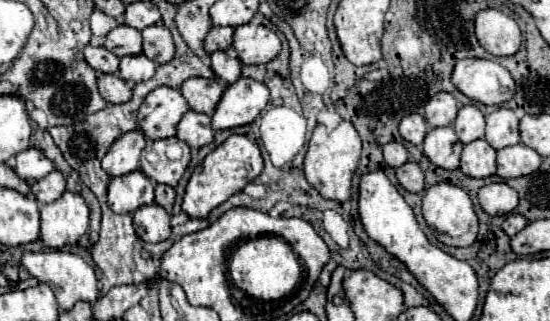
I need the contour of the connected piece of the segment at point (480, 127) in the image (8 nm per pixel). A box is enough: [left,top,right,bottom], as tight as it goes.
[453,105,485,145]

